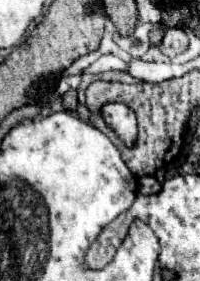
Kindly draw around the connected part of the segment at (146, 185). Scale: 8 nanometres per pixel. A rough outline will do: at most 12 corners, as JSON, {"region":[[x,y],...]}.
{"region":[[153,176],[140,178],[139,192],[153,195],[161,191],[162,184]]}

